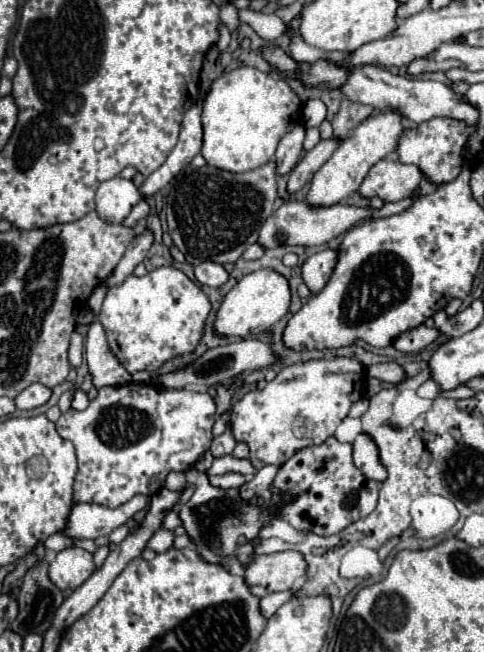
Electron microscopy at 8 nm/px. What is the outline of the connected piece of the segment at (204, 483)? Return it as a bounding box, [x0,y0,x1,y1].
[179,468,271,568]

